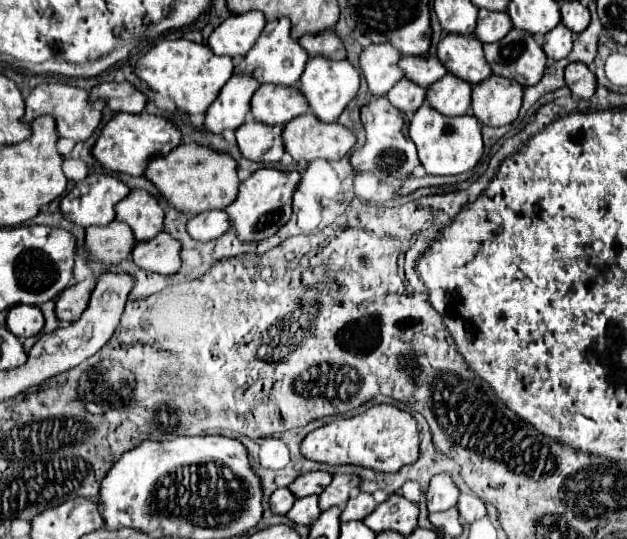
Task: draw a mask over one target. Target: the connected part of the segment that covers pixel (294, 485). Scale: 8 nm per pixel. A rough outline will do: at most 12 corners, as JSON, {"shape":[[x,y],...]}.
{"shape":[[308,471],[292,481],[296,497],[320,495],[332,481],[328,471]]}

